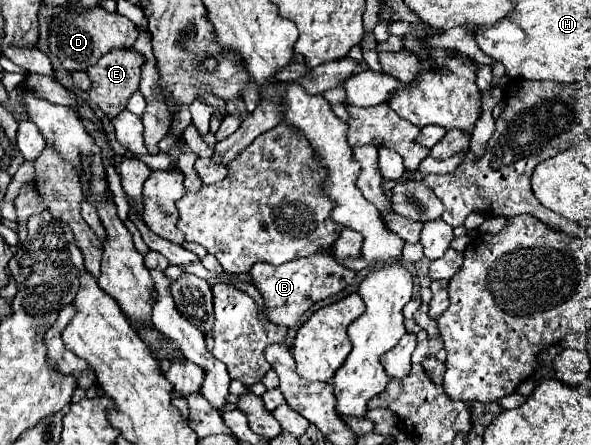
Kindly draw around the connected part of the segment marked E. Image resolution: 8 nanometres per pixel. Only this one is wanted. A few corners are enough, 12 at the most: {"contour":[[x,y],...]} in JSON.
{"contour":[[111,50],[87,72],[89,100],[109,118],[125,110],[143,56]]}

